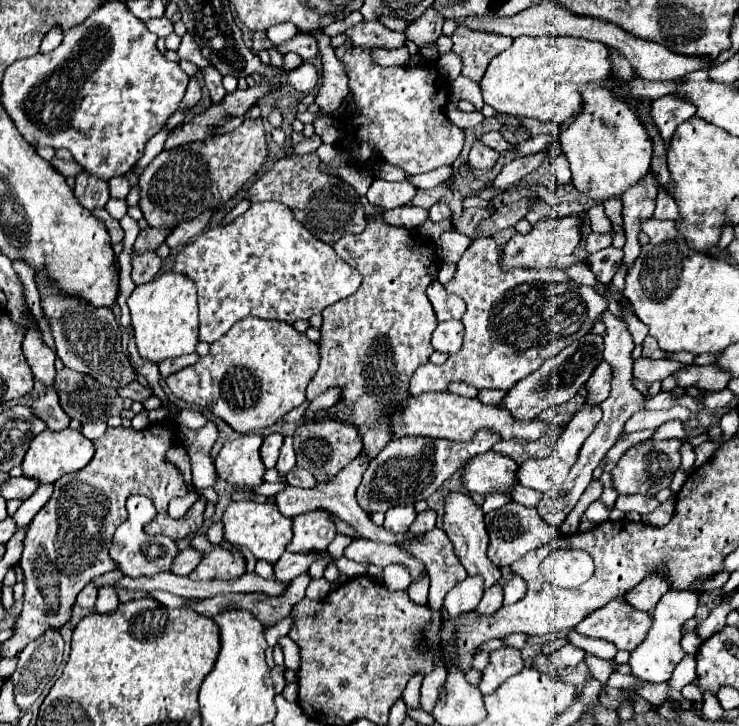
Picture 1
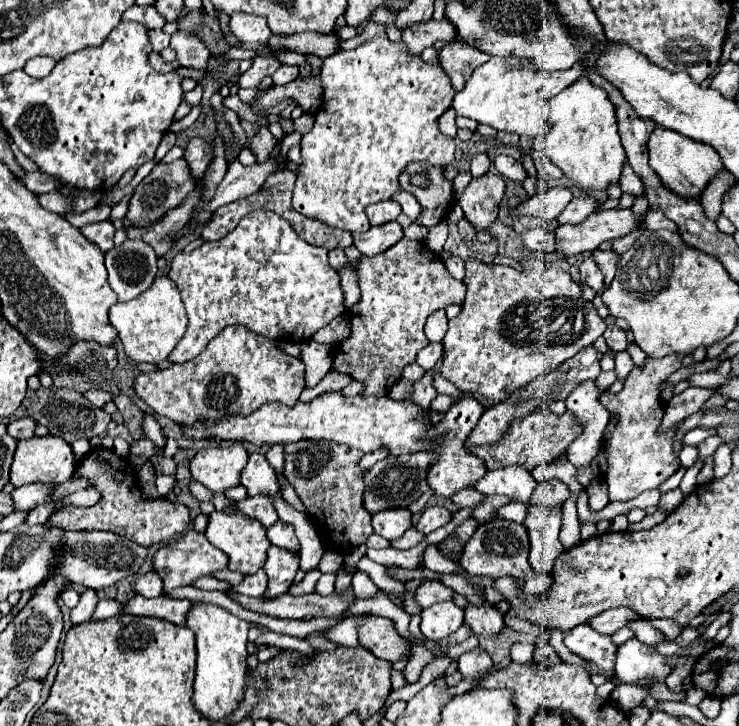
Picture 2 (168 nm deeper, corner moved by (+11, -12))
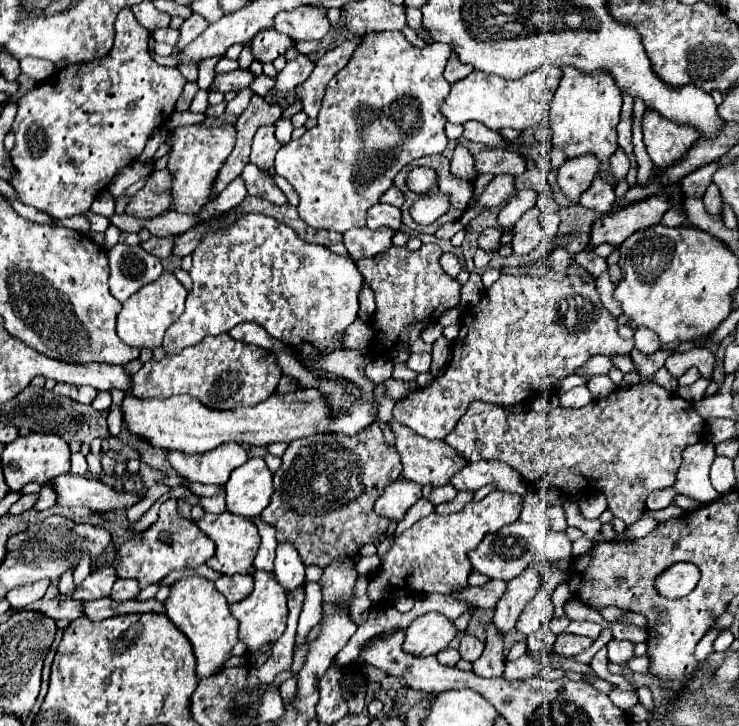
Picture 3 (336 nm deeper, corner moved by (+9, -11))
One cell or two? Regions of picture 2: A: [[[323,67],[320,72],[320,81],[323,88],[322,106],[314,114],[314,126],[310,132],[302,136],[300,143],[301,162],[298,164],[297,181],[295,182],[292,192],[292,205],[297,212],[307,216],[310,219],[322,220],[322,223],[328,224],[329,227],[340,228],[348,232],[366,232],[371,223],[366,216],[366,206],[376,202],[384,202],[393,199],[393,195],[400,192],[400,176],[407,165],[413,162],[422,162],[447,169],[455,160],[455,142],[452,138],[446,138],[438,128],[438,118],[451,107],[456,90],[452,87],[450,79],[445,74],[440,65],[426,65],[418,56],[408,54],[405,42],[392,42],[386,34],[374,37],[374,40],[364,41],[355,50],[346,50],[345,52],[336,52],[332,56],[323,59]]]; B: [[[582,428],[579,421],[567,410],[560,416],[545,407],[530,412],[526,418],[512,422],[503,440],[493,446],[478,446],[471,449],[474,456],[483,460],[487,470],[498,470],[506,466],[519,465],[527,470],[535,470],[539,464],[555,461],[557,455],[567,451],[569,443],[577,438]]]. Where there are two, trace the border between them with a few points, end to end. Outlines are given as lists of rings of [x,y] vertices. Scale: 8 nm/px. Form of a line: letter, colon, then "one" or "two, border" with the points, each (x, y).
A: one
B: one

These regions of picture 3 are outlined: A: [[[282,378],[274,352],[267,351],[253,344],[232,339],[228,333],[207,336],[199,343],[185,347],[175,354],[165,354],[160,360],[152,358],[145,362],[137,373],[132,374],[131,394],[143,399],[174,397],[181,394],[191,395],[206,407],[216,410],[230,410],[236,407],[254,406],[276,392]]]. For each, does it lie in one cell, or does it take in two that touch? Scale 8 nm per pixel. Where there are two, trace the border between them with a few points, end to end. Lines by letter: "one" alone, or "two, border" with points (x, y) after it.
A: one

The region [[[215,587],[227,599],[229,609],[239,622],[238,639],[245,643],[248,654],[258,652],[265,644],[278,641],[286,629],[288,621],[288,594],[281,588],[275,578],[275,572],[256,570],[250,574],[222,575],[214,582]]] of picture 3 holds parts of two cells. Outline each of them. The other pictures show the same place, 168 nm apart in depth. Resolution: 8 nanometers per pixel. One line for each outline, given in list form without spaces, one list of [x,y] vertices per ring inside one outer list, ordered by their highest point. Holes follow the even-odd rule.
[[[256,570],[253,573],[253,582],[249,596],[239,603],[229,604],[233,617],[239,622],[238,639],[245,643],[249,655],[258,652],[265,644],[276,642],[281,638],[286,629],[289,613],[288,594],[285,594],[285,590],[277,583],[275,572]]]
[[[250,574],[222,575],[214,582],[215,587],[222,593],[230,604],[239,603],[251,594],[253,576]]]

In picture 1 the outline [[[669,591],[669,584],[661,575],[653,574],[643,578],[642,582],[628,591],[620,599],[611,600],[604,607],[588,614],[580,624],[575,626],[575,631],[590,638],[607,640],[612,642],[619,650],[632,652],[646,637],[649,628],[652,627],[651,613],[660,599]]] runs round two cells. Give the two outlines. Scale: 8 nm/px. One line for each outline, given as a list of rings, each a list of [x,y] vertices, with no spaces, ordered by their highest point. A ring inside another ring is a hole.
[[[648,575],[623,596],[623,603],[636,611],[652,613],[653,608],[656,608],[662,596],[668,591],[669,584],[661,575]]]
[[[623,597],[588,614],[575,631],[590,638],[612,642],[619,650],[632,652],[652,627],[651,613],[636,611],[623,603]]]

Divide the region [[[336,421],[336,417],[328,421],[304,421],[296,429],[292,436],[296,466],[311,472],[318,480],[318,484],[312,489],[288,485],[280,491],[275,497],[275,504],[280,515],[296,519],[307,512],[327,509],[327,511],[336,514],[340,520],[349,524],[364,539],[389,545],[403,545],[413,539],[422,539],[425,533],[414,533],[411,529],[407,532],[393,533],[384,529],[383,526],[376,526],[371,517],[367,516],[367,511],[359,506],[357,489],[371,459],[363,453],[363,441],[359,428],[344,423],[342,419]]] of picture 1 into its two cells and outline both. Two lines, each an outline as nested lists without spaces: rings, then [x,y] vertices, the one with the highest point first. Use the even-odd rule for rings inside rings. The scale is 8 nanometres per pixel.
[[[336,417],[328,421],[304,421],[292,436],[296,466],[311,472],[318,483],[331,483],[349,462],[363,453],[359,428],[342,419],[336,421]]]
[[[360,453],[354,460],[352,460],[352,462],[349,462],[347,466],[340,471],[339,475],[337,475],[331,483],[318,483],[312,489],[303,487],[298,488],[288,485],[275,497],[275,504],[280,515],[289,519],[296,519],[298,516],[304,515],[307,512],[313,512],[318,509],[327,509],[327,511],[336,514],[340,520],[349,524],[349,526],[364,537],[364,539],[370,539],[389,545],[403,545],[403,543],[413,541],[413,539],[422,539],[425,536],[425,533],[414,533],[411,529],[407,530],[407,532],[393,533],[384,529],[383,526],[376,526],[372,522],[371,517],[367,516],[367,511],[364,511],[364,509],[359,506],[357,489],[370,461],[371,459],[368,458],[365,453]]]

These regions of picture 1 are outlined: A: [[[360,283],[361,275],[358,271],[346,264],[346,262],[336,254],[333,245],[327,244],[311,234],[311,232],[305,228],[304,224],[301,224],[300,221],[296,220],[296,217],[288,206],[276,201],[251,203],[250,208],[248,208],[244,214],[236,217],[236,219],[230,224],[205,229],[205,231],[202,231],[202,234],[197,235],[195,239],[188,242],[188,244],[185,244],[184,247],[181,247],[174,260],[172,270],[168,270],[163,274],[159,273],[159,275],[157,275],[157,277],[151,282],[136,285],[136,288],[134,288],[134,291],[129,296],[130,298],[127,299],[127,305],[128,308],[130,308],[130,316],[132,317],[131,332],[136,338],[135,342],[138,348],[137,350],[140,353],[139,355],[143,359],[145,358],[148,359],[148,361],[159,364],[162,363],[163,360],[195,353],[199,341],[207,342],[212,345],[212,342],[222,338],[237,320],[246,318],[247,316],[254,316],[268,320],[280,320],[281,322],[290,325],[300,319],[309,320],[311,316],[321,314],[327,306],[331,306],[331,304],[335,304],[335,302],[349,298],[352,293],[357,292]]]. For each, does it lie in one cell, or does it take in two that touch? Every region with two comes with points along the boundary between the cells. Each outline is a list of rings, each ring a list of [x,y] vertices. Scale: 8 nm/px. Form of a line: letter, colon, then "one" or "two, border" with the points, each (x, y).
A: two, border (173, 269), (185, 274), (196, 288), (198, 310), (197, 338), (199, 340)

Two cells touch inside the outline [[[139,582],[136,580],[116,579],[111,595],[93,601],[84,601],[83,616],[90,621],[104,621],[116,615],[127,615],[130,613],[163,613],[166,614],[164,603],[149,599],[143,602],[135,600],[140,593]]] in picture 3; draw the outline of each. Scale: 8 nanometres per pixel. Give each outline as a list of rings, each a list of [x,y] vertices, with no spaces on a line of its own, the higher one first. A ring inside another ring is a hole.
[[[116,579],[113,589],[111,589],[111,595],[109,595],[109,599],[114,601],[128,601],[135,600],[136,595],[140,593],[139,582],[136,580],[122,580]]]
[[[109,597],[95,599],[93,601],[84,601],[83,616],[90,621],[99,622],[104,621],[116,615],[127,615],[130,613],[163,613],[166,614],[166,607],[164,603],[156,601],[156,599],[149,599],[143,602],[138,600],[128,601],[114,601]]]

